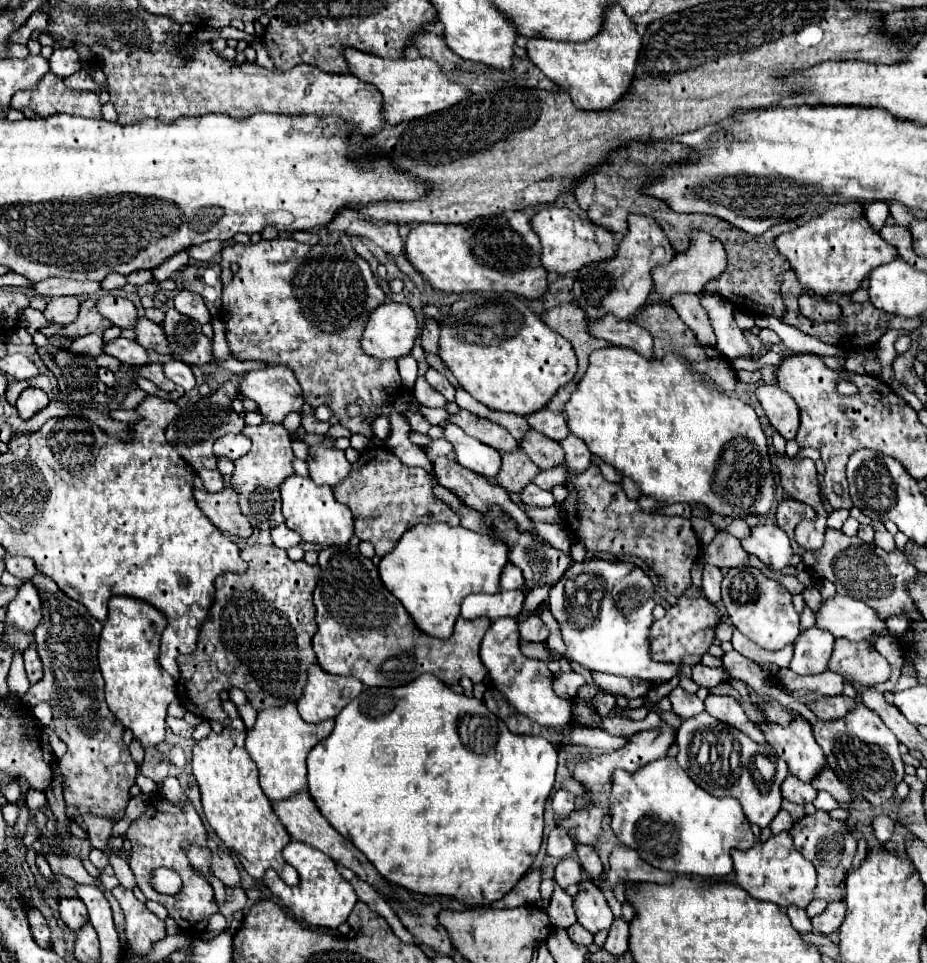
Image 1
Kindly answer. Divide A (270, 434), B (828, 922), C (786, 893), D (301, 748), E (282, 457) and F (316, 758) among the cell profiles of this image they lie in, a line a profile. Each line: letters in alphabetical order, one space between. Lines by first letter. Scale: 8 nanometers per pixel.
A E
B
C
D
F

